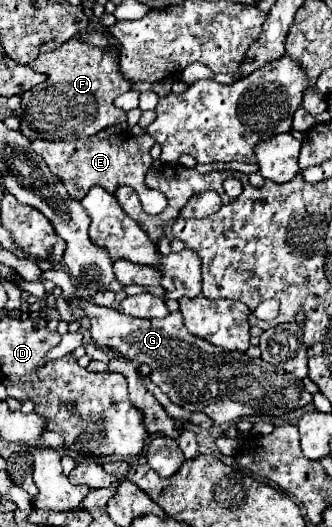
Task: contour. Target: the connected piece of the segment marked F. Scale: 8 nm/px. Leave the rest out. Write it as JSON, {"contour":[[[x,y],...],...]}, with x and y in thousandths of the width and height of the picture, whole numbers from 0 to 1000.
{"contour":[[[223,68],[217,76],[193,80],[181,91],[114,106],[96,118],[96,129],[114,137],[133,137],[139,152],[127,159],[102,163],[90,175],[66,178],[66,201],[48,213],[48,220],[60,224],[60,250],[72,258],[84,258],[90,266],[235,266],[235,262],[283,258],[331,239],[380,231],[380,213],[343,201],[343,186],[355,178],[386,175],[398,167],[398,156],[386,156],[367,144],[367,137],[355,133],[355,99],[343,99],[343,91],[301,95]]]}

